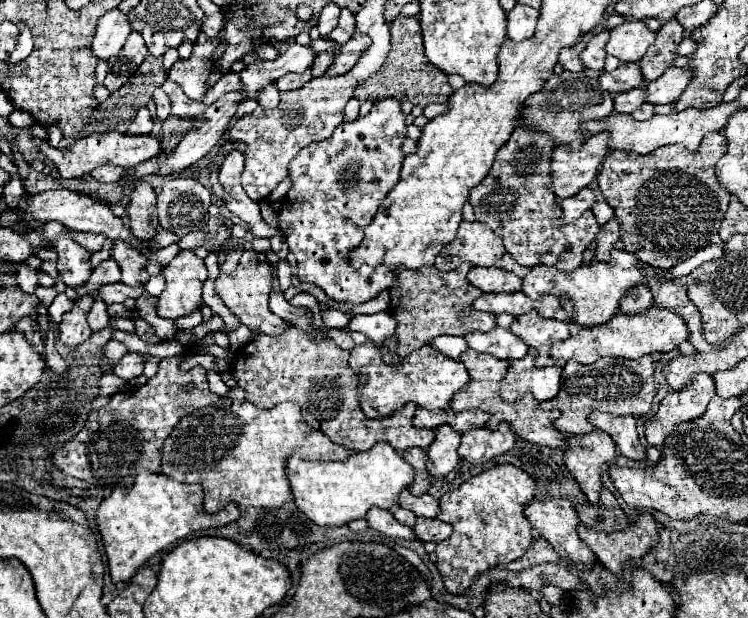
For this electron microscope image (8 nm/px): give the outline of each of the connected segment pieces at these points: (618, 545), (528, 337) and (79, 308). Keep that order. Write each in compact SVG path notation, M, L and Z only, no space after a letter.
M642 515L626 531L596 533L580 525L578 535L606 569L614 575L622 575L628 561L642 559L648 551L652 551L658 539L658 523L652 515Z
M530 311L526 315L520 315L512 323L512 333L516 333L520 339L524 339L530 347L538 349L536 367L548 367L556 365L556 361L550 357L550 347L556 341L568 339L568 323L558 319L544 319L542 315L536 315L536 311Z
M92 295L80 297L74 301L74 307L68 313L64 313L64 319L60 321L60 341L64 345L72 345L72 347L80 345L92 335L88 321L86 321L86 315L92 303L94 303Z

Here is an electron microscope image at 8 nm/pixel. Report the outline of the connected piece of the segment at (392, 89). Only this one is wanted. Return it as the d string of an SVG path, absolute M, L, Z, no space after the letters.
M398 15L394 19L394 23L390 25L390 31L392 31L392 47L386 57L386 63L382 65L382 69L378 73L374 73L368 81L364 81L362 85L356 87L354 97L360 101L372 101L372 103L376 103L380 99L388 99L388 97L398 99L398 101L410 99L418 107L426 107L430 103L446 103L448 97L452 95L452 87L450 87L444 71L432 67L432 63L428 63L428 59L424 55L418 17Z

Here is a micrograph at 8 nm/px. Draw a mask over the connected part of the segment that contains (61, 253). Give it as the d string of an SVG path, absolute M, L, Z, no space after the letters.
M58 235L54 241L54 249L58 251L56 265L66 285L76 287L88 281L92 265L90 265L90 253L84 247L74 243L68 235Z

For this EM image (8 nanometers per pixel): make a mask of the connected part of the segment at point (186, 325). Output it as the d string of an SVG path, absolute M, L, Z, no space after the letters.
M194 311L192 315L186 315L186 317L176 319L176 327L182 329L182 331L192 331L196 325L200 325L200 321L202 321L202 313L200 311Z

